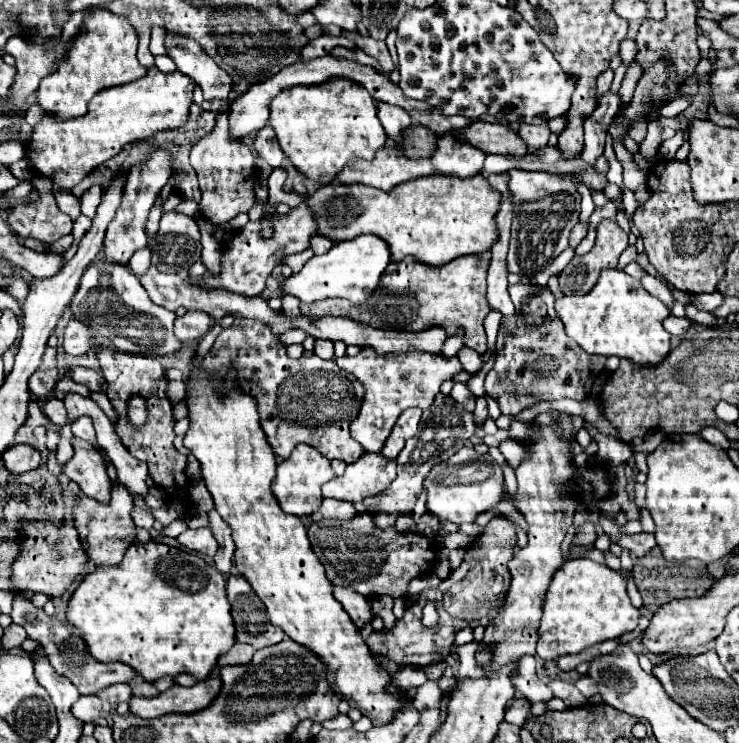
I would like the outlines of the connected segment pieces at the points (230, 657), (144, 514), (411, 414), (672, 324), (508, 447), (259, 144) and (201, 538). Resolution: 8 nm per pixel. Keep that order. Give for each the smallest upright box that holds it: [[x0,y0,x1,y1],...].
[[218,644,254,666],[131,507,154,530],[382,408,422,460],[664,316,692,336],[500,438,526,468],[254,126,284,168],[176,528,218,556]]

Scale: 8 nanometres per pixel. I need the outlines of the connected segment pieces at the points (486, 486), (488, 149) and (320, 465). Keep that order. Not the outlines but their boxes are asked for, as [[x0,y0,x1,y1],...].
[[426,468,508,524],[460,120,528,156],[272,444,334,516]]

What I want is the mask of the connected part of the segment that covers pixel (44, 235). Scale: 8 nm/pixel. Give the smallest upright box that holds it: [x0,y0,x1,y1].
[8,194,72,244]

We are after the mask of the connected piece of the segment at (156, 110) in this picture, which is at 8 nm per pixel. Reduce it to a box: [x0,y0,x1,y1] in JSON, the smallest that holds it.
[26,66,194,190]

